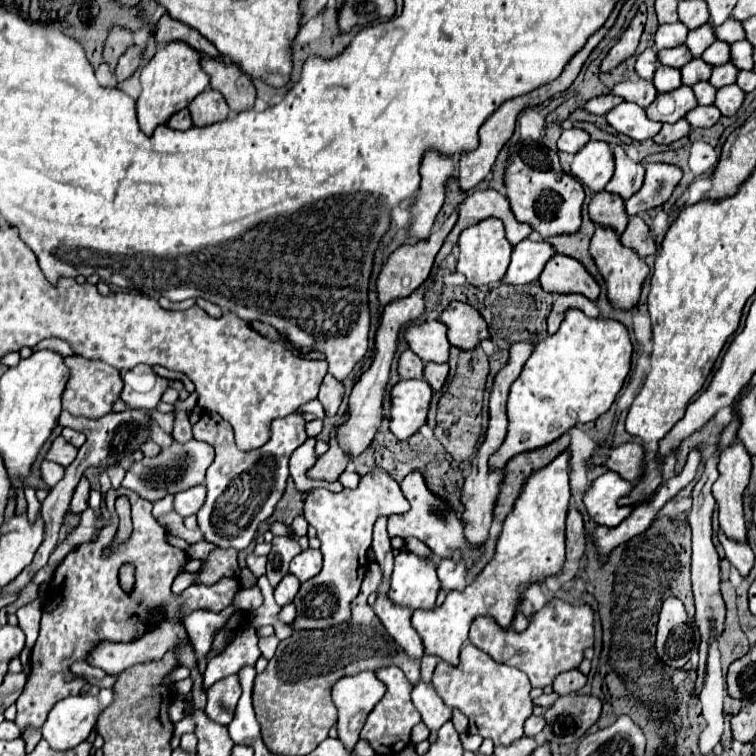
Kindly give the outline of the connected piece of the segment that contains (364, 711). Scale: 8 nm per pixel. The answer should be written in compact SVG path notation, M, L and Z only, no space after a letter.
M373 671L343 677L333 685L333 703L339 709L337 733L345 749L351 753L359 741L365 717L385 695L385 685Z

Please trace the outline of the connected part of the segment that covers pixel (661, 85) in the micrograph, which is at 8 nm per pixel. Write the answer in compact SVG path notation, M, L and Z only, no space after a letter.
M659 65L657 71L655 71L655 77L653 77L653 83L657 85L659 93L673 91L673 89L683 85L681 83L681 71L679 69L671 69L667 65Z

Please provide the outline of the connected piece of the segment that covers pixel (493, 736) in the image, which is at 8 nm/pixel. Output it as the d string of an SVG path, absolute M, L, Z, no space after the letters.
M467 643L461 649L459 665L441 661L433 673L433 687L437 695L449 705L461 709L469 719L469 731L491 739L495 745L511 745L523 737L523 723L533 713L529 697L531 683L527 675L515 667L493 661L485 651Z

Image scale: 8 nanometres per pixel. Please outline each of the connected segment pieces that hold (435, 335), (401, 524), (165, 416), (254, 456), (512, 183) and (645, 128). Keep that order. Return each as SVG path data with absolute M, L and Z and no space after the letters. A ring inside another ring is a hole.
M425 321L423 325L411 325L405 331L409 349L413 349L425 363L447 363L451 343L447 339L447 325L443 321Z
M411 471L401 481L401 491L403 491L405 499L411 503L411 509L407 513L389 517L387 531L389 531L391 537L403 537L403 539L405 537L417 537L427 547L431 547L431 551L437 557L453 557L453 553L457 549L465 563L469 563L471 559L477 559L481 555L481 547L469 545L469 541L465 539L465 521L459 517L459 513L455 513L455 509L443 497L437 497L427 487L425 477L419 471Z
M153 409L153 421L155 421L163 431L167 431L167 433L173 431L173 417L175 417L175 413L161 413L161 411Z
M203 413L201 419L193 425L193 433L195 439L207 441L215 447L215 461L207 469L205 479L207 501L197 513L199 527L205 535L205 541L215 543L221 549L233 547L237 551L243 551L253 541L259 523L267 521L273 515L275 505L285 491L285 481L289 477L289 457L307 439L305 419L299 413L275 419L271 423L269 441L249 453L237 449L231 425L219 415ZM223 535L229 535L229 543L225 543Z
M519 143L505 171L505 187L517 221L529 223L543 239L579 231L585 191L577 177L561 169L557 151L547 149L541 143Z
M627 101L617 105L615 109L611 109L605 115L605 119L609 121L609 125L615 127L615 131L625 133L637 141L653 137L655 133L661 131L661 125L663 125L659 121L651 121L643 107L639 107L635 103L627 103Z

